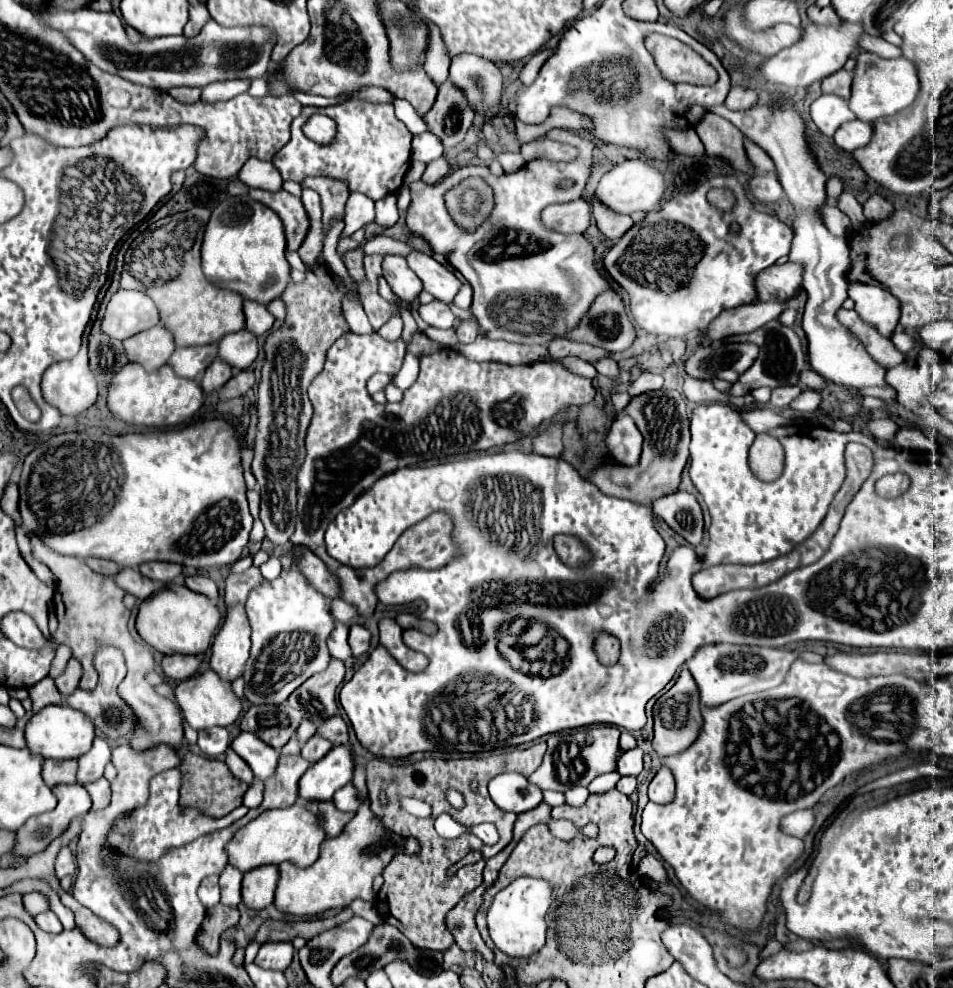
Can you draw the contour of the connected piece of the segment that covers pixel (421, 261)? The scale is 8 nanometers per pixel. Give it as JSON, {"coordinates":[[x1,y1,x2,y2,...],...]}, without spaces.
{"coordinates":[[411,251,407,255,407,263,415,271,415,275,421,279,425,291,429,291,439,301,445,301,445,303,453,301,461,285,453,271,447,271,431,255,423,251]]}

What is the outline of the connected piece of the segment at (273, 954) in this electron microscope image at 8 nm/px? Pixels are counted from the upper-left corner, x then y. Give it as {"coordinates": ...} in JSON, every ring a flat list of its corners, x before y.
{"coordinates":[[283,941,263,943,257,957,255,957,255,963,263,965,265,969,285,971,293,959,293,953,295,953,295,947,291,943,283,943]]}

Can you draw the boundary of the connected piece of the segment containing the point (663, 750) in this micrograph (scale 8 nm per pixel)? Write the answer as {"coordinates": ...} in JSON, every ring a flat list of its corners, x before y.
{"coordinates":[[681,669,677,683,657,699,653,707,653,719,655,719,655,737,653,737,653,749,661,759,677,755,685,751,699,735,701,731,701,711,699,711,699,691,697,685,689,673,689,669]]}

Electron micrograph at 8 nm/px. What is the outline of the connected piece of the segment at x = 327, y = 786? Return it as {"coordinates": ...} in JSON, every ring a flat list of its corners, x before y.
{"coordinates":[[349,745,333,747,321,761,307,769,299,783,299,797,329,801,333,793,353,781,353,753]]}

